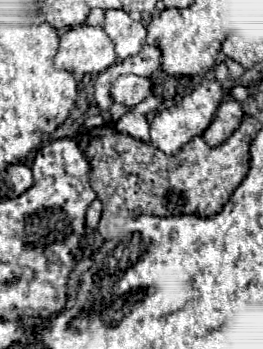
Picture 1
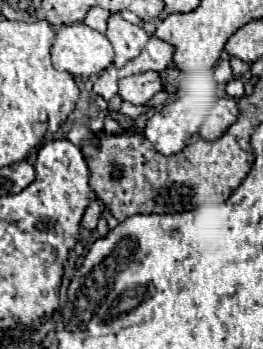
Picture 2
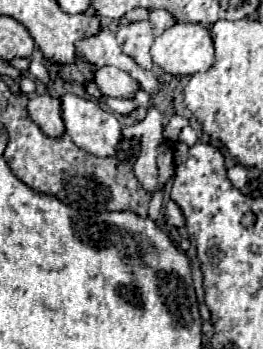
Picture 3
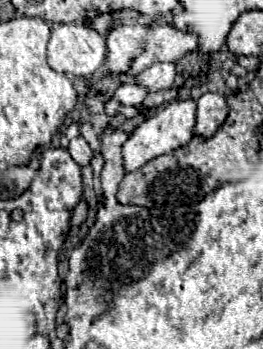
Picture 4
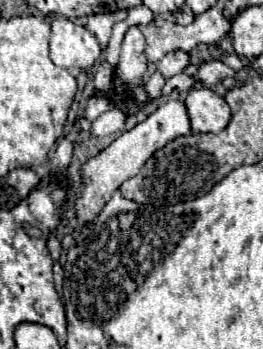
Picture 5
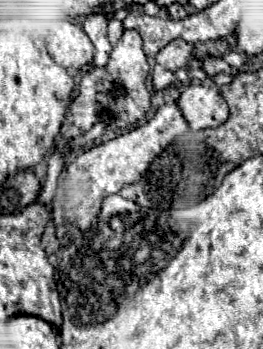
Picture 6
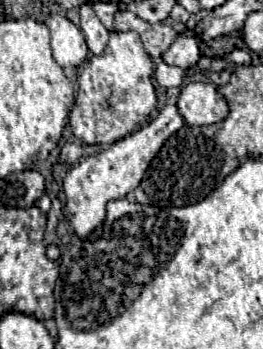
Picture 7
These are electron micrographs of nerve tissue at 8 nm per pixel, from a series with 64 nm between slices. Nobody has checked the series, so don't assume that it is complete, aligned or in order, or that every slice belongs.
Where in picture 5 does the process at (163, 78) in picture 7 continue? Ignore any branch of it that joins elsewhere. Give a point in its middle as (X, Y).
(153, 86)

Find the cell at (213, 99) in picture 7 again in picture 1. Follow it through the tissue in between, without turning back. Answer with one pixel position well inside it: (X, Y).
(229, 118)

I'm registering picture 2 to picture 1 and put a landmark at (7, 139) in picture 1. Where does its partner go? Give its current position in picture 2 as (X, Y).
(9, 132)

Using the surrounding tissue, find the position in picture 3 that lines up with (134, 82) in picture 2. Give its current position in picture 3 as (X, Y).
(128, 82)

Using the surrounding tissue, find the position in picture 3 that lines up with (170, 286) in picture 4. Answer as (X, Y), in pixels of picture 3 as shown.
(94, 283)

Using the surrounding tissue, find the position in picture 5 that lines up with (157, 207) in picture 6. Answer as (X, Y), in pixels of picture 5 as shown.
(152, 202)

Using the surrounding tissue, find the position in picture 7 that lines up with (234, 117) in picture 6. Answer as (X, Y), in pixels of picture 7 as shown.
(233, 118)

